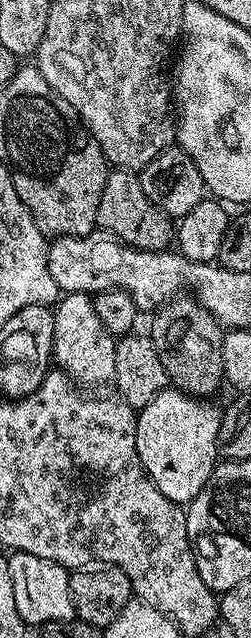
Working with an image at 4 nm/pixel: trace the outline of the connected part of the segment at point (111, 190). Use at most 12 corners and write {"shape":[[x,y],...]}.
{"shape":[[114,168],[98,226],[138,250],[165,250],[172,219],[137,173]]}

